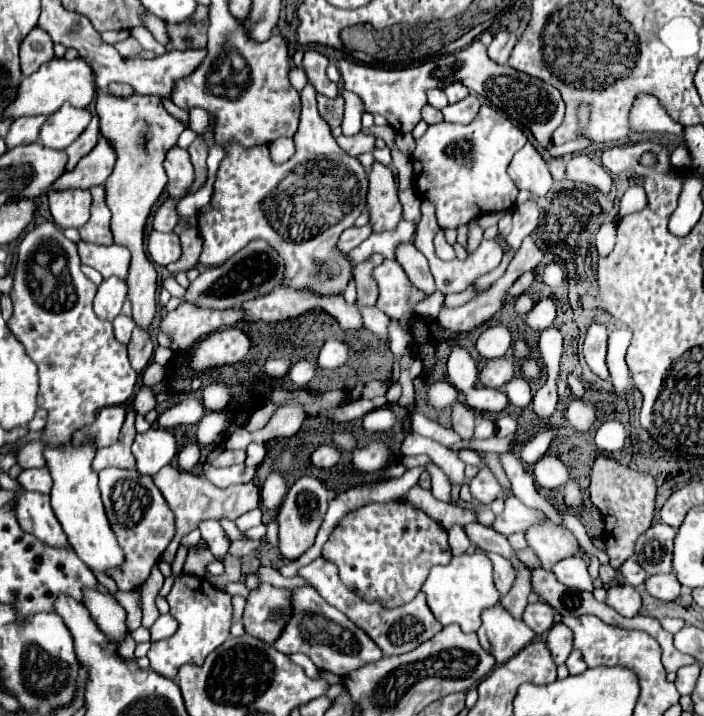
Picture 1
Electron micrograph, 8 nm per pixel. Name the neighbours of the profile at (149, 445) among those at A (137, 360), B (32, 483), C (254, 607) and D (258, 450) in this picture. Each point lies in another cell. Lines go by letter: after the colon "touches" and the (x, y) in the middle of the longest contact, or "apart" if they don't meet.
A: apart
B: apart
C: apart
D: apart

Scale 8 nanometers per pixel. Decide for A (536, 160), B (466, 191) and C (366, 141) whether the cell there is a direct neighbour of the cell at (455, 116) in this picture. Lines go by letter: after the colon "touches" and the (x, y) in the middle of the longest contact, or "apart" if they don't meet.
A: apart
B: touches (464, 124)
C: apart

